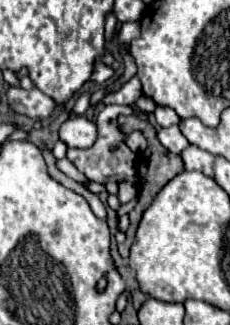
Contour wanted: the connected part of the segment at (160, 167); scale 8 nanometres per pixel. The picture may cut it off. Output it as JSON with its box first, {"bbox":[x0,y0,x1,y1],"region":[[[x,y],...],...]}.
{"bbox":[119,114,183,260],"region":[[[131,114],[131,116],[121,116],[121,120],[119,120],[119,124],[121,124],[121,130],[127,134],[127,132],[133,132],[135,128],[137,130],[141,130],[143,134],[145,134],[145,138],[147,138],[147,142],[149,142],[149,146],[147,146],[147,150],[145,150],[145,154],[143,154],[143,158],[139,158],[139,180],[141,180],[141,190],[139,190],[139,200],[137,200],[137,206],[131,210],[131,214],[129,214],[129,220],[131,220],[131,224],[129,224],[129,230],[125,232],[125,242],[123,244],[119,244],[119,254],[127,260],[127,256],[129,256],[129,248],[131,248],[131,244],[133,244],[133,238],[135,238],[135,230],[137,230],[137,224],[139,224],[139,220],[141,220],[141,214],[147,210],[147,206],[153,202],[153,198],[157,196],[157,192],[175,176],[175,174],[179,174],[181,170],[183,170],[183,160],[181,160],[181,156],[177,156],[177,154],[171,154],[167,148],[163,148],[161,146],[161,142],[157,140],[157,132],[155,132],[155,128],[153,128],[153,124],[149,122],[149,120],[141,120],[139,116],[135,116],[135,114]]]}

